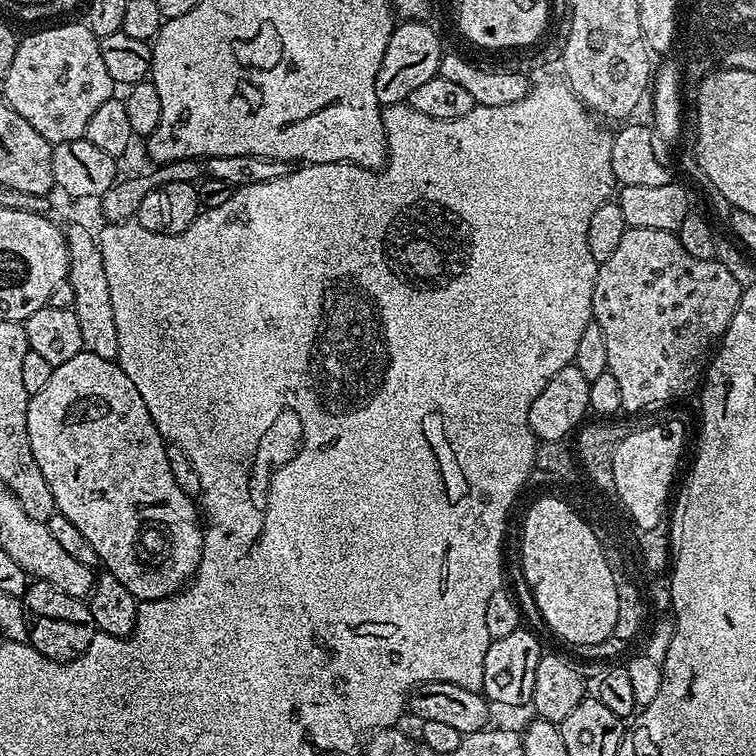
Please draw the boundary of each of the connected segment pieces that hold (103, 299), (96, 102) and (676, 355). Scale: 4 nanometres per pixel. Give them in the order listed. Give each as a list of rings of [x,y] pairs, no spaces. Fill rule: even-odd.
[[[69,224],[66,228],[68,243],[68,278],[66,283],[74,290],[72,311],[78,318],[85,351],[100,358],[116,360],[118,352],[117,327],[114,323],[114,306],[110,306],[110,286],[102,266],[102,254],[97,237],[82,226]]]
[[[77,22],[77,24],[60,24],[57,28],[44,28],[41,32],[32,32],[28,37],[21,39],[16,45],[16,53],[14,54],[14,62],[10,62],[10,74],[6,74],[6,78],[2,82],[4,88],[4,96],[7,107],[13,108],[18,114],[22,114],[22,118],[26,118],[26,122],[30,122],[30,126],[34,126],[34,130],[38,130],[38,134],[42,134],[42,138],[46,138],[49,144],[61,144],[62,142],[70,142],[83,137],[86,130],[86,122],[90,122],[94,110],[98,110],[98,106],[102,106],[102,102],[113,99],[114,85],[110,78],[110,73],[106,70],[106,65],[102,62],[102,50],[100,49],[100,41],[98,37],[90,31],[87,24]]]
[[[625,227],[622,242],[618,242],[614,254],[610,254],[610,258],[606,258],[606,262],[597,267],[594,294],[592,295],[592,319],[598,326],[598,330],[602,330],[602,339],[606,342],[607,371],[614,374],[614,379],[618,381],[618,391],[622,394],[622,409],[625,413],[640,412],[643,408],[650,407],[651,404],[664,404],[667,400],[682,395],[687,388],[694,387],[693,389],[695,389],[697,387],[714,349],[720,343],[721,336],[730,326],[730,318],[734,318],[736,308],[740,305],[741,291],[742,286],[734,278],[734,274],[730,274],[730,270],[726,270],[726,266],[722,266],[719,260],[715,258],[703,260],[694,258],[694,254],[686,254],[686,246],[682,246],[677,233]]]

